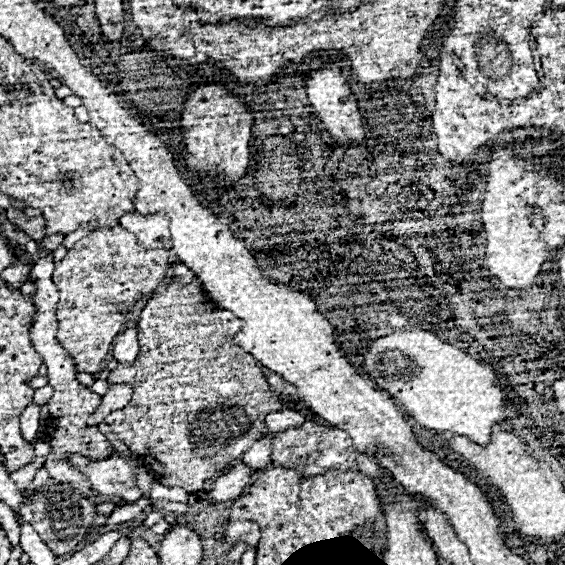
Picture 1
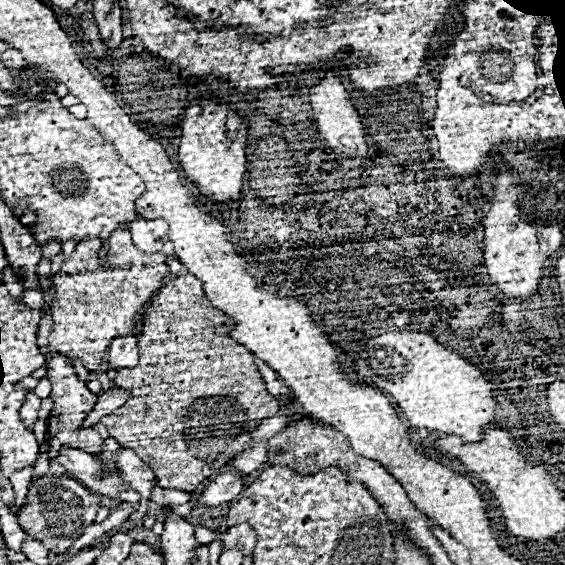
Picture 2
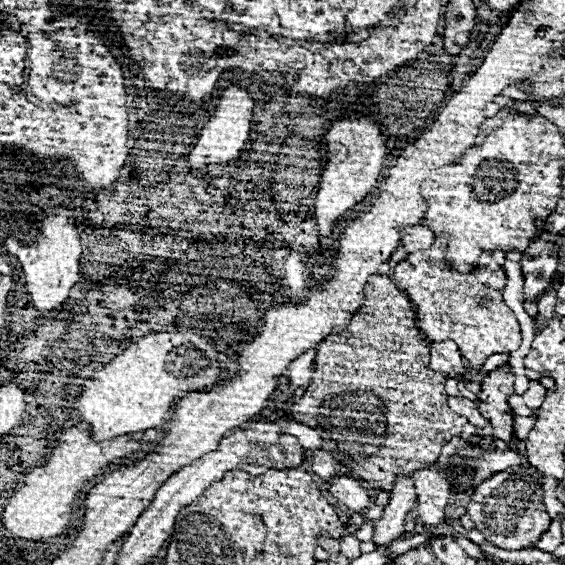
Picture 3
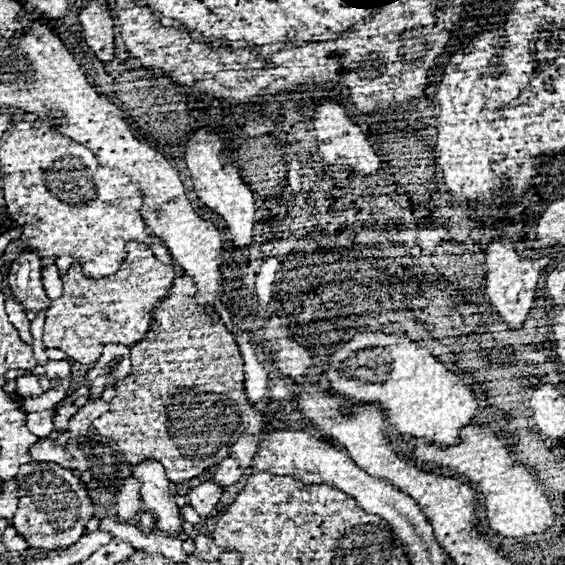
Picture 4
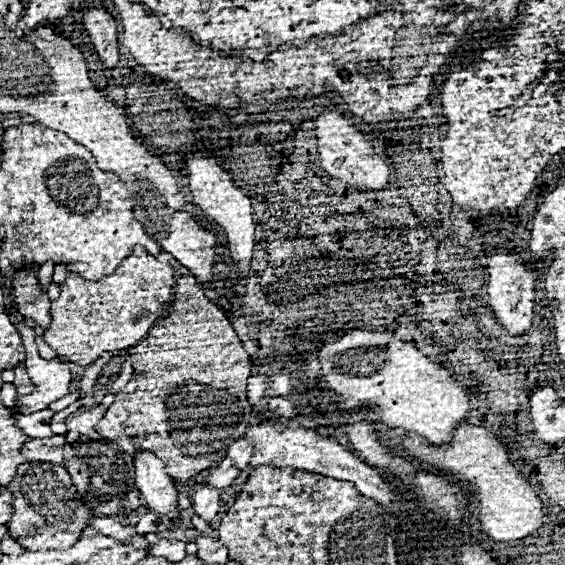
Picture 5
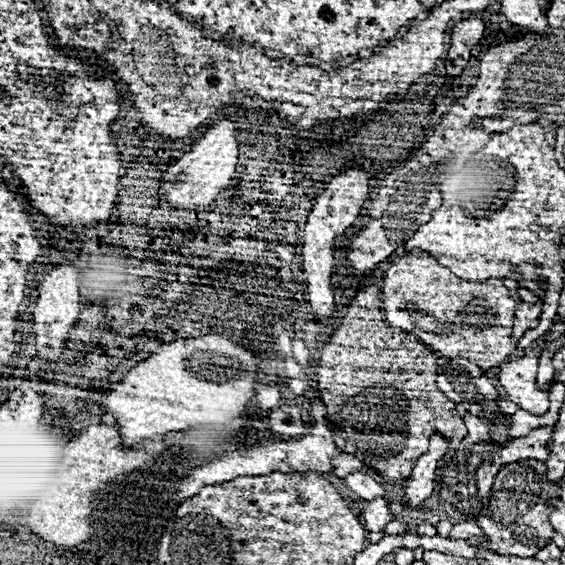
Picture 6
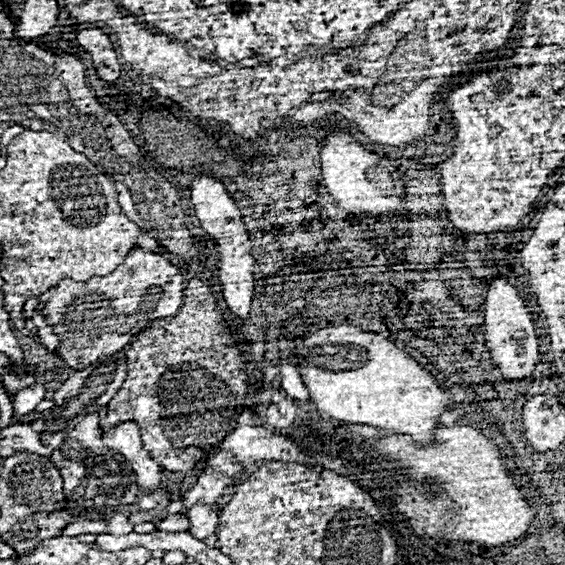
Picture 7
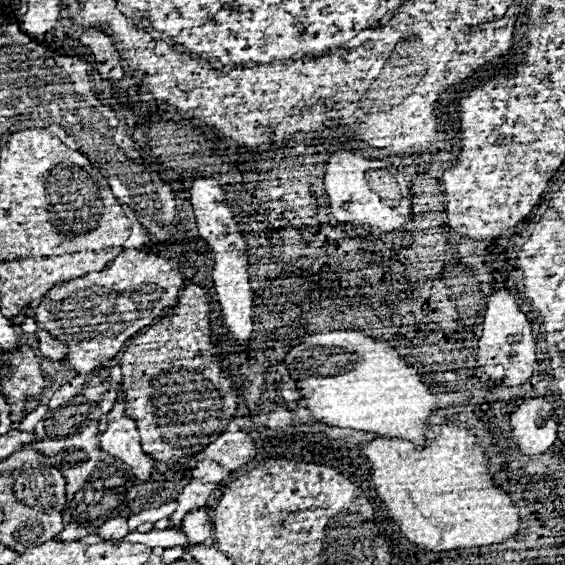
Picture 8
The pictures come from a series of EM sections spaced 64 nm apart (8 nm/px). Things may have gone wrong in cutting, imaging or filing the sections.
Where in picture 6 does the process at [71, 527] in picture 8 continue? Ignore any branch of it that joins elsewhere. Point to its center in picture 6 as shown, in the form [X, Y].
[466, 529]

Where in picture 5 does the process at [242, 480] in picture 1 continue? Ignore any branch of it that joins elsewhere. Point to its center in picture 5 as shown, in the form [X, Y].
[206, 501]

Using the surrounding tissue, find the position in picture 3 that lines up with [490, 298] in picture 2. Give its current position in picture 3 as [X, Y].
[74, 298]

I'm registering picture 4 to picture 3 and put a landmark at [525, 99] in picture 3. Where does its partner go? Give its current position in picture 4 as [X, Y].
[34, 101]

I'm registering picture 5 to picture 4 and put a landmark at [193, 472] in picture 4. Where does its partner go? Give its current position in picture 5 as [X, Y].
[198, 472]

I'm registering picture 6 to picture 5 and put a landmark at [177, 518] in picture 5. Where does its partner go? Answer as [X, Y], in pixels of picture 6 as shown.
[400, 522]

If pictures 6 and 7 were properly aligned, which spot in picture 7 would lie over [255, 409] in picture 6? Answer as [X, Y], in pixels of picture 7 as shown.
[309, 397]

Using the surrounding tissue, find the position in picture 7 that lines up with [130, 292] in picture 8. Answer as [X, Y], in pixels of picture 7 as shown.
[133, 290]

